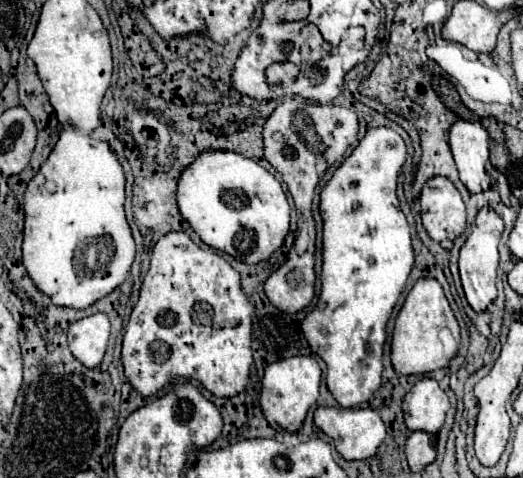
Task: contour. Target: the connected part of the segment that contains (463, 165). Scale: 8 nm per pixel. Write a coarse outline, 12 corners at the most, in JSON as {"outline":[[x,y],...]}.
{"outline":[[458,119],[448,143],[468,191],[490,187],[488,133]]}

